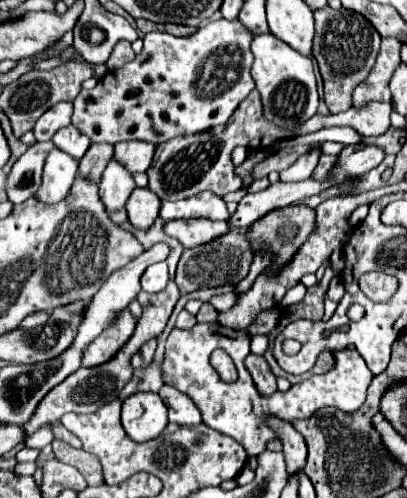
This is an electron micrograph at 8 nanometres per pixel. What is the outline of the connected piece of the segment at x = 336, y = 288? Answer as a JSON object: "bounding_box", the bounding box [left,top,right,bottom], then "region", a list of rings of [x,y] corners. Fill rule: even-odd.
{"bounding_box":[328,276,344,302],"region":[[[334,276],[332,282],[330,282],[330,288],[328,288],[328,298],[334,300],[334,302],[340,302],[342,296],[344,296],[344,284],[338,276]]]}

